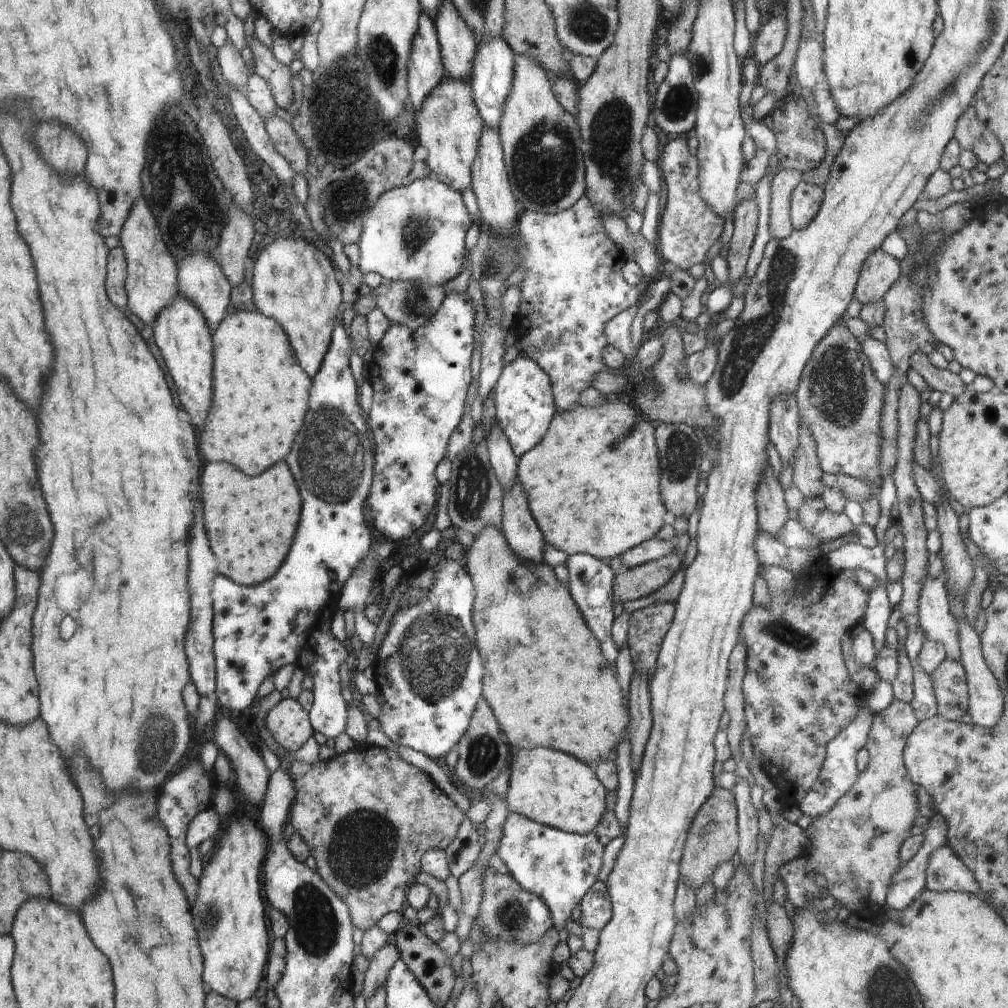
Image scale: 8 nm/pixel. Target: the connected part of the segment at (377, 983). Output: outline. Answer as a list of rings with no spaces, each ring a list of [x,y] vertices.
[[[386,943],[372,958],[365,972],[364,984],[361,994],[364,998],[371,998],[376,990],[386,985],[390,969],[401,960],[397,946]]]

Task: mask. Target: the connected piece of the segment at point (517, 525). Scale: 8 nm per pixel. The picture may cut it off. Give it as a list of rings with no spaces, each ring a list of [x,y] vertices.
[[[516,482],[504,493],[501,531],[511,549],[533,563],[544,562],[545,540],[532,511],[527,492]]]

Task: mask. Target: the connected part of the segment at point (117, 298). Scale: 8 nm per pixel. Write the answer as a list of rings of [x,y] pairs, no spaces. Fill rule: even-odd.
[[[123,245],[117,246],[109,254],[110,298],[118,308],[128,308],[129,290],[127,280],[129,277],[129,260]]]

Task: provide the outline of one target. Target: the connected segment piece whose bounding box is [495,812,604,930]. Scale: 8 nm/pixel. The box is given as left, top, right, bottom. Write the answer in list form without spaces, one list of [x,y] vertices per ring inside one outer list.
[[[509,812],[495,854],[500,856],[524,890],[537,894],[546,902],[553,917],[553,928],[560,930],[564,928],[572,910],[596,883],[602,852],[604,846],[594,832],[567,833]]]

